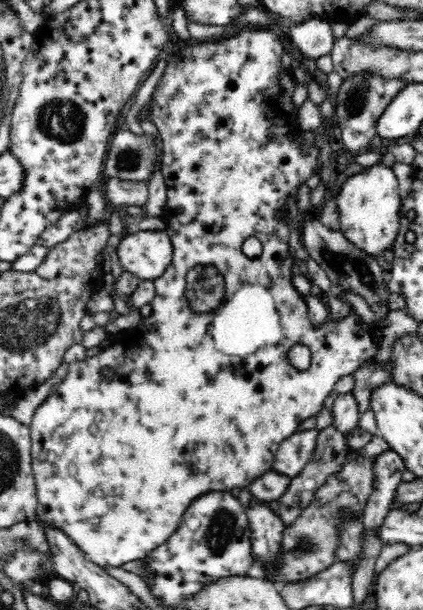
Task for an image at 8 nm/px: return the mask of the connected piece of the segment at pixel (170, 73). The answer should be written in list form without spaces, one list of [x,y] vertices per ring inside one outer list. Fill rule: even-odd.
[[[247,28],[246,30],[241,30],[231,37],[228,36],[226,38],[218,39],[216,40],[216,42],[207,42],[207,44],[196,44],[195,46],[188,46],[186,50],[182,50],[183,63],[180,65],[177,65],[175,62],[171,63],[170,60],[166,70],[164,71],[162,79],[160,80],[159,84],[156,87],[156,90],[154,90],[153,93],[154,102],[153,109],[151,111],[151,118],[154,124],[157,126],[157,130],[159,132],[158,138],[160,138],[160,142],[162,142],[163,144],[162,158],[160,159],[160,168],[162,170],[162,173],[164,173],[164,181],[166,181],[167,200],[164,211],[160,217],[167,220],[167,224],[170,225],[164,230],[166,230],[166,232],[170,235],[173,244],[173,262],[172,264],[170,264],[167,272],[161,278],[155,279],[153,281],[157,296],[150,304],[152,305],[151,315],[142,319],[142,321],[144,322],[144,326],[141,326],[141,329],[139,329],[137,326],[135,329],[125,330],[121,333],[114,334],[114,338],[112,338],[112,344],[107,349],[102,350],[100,354],[92,357],[88,356],[83,361],[75,361],[70,363],[70,374],[68,374],[68,376],[66,376],[66,378],[64,378],[64,380],[62,380],[60,384],[57,384],[57,388],[54,390],[54,393],[38,409],[36,409],[34,416],[32,416],[31,418],[29,424],[29,435],[31,438],[30,454],[32,474],[35,480],[35,489],[37,496],[37,507],[34,513],[35,520],[45,524],[45,526],[49,526],[49,528],[53,528],[54,531],[58,529],[60,533],[66,535],[66,537],[68,537],[68,539],[70,539],[70,541],[74,543],[74,545],[76,545],[85,554],[85,557],[90,562],[98,564],[101,567],[120,567],[122,566],[122,564],[126,564],[126,562],[132,562],[132,560],[146,559],[146,556],[148,556],[150,552],[156,550],[158,546],[166,543],[170,539],[170,536],[174,534],[174,532],[178,528],[178,525],[180,524],[182,515],[185,513],[185,510],[189,507],[189,504],[193,500],[196,500],[196,498],[202,496],[204,493],[209,493],[210,491],[236,492],[242,486],[250,485],[254,479],[262,476],[265,472],[268,472],[274,464],[275,453],[278,450],[279,444],[286,437],[289,437],[290,435],[293,435],[295,433],[294,429],[301,420],[314,416],[320,409],[322,409],[325,399],[329,396],[332,390],[335,389],[335,384],[336,382],[338,382],[338,379],[341,376],[347,374],[354,374],[354,372],[356,372],[356,370],[358,370],[358,368],[360,368],[360,366],[362,366],[365,361],[371,360],[374,354],[378,352],[378,338],[376,337],[376,333],[374,332],[373,327],[370,326],[368,323],[364,322],[364,320],[362,320],[360,316],[354,313],[351,313],[347,318],[345,318],[338,324],[326,322],[326,324],[322,325],[319,329],[314,328],[310,323],[310,320],[308,320],[308,307],[306,297],[302,296],[301,293],[296,289],[296,286],[293,284],[292,268],[293,266],[295,266],[295,256],[293,256],[292,252],[290,252],[290,244],[288,243],[288,240],[290,240],[290,228],[286,223],[277,221],[274,218],[274,210],[281,207],[286,209],[285,202],[287,192],[292,192],[296,196],[294,188],[296,188],[301,182],[306,181],[307,178],[312,174],[313,168],[315,167],[316,159],[318,158],[319,151],[318,147],[316,146],[307,153],[298,151],[298,149],[296,149],[296,147],[294,147],[294,145],[290,143],[290,137],[294,133],[300,131],[300,128],[296,124],[296,118],[298,118],[299,108],[294,107],[294,104],[290,99],[290,96],[292,96],[292,91],[294,90],[294,88],[296,88],[297,85],[296,81],[294,81],[294,78],[292,77],[291,70],[280,69],[280,59],[283,54],[283,50],[284,46],[282,45],[281,38],[278,35],[272,33],[270,30],[264,30],[262,28]],[[252,236],[254,236],[254,238],[258,238],[258,240],[260,240],[262,244],[262,255],[260,255],[258,258],[247,258],[247,256],[242,253],[242,242],[244,242],[246,238],[252,238]],[[244,284],[260,284],[260,286],[263,286],[266,290],[268,290],[269,293],[272,294],[272,298],[274,298],[274,302],[276,302],[276,310],[278,311],[278,315],[280,315],[282,339],[277,345],[267,345],[265,347],[259,348],[258,352],[254,352],[253,354],[247,355],[244,358],[238,358],[238,356],[224,356],[224,352],[222,352],[222,350],[216,350],[216,346],[214,346],[214,338],[210,338],[210,318],[212,318],[210,314],[212,314],[212,310],[214,310],[214,308],[218,308],[222,304],[222,302],[225,302],[225,300],[228,300],[228,298],[232,298],[232,296],[234,296],[234,292],[238,292],[238,290],[240,290],[240,288],[242,288]],[[295,344],[302,344],[302,346],[308,346],[308,348],[310,349],[311,363],[309,368],[305,371],[299,371],[298,369],[292,367],[290,363],[288,363],[287,352]],[[102,366],[112,366],[112,368],[116,370],[116,376],[113,379],[106,379],[102,377],[102,375],[100,375],[100,368],[102,368]]]

